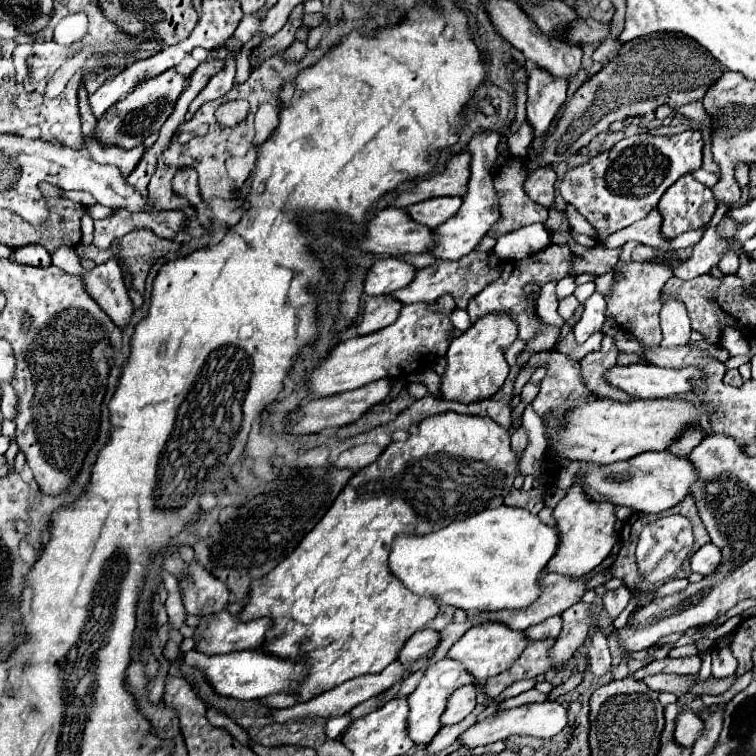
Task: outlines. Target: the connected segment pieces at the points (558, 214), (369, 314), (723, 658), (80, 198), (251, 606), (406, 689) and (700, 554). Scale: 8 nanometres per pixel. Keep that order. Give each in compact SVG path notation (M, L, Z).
M552 208L552 210L550 210L550 216L548 216L548 220L546 220L546 230L548 230L548 232L556 232L556 230L562 226L564 216L566 216L564 210Z
M366 296L366 308L362 314L362 322L358 324L358 334L370 334L384 326L390 326L404 304L400 304L394 296Z
M724 638L712 652L712 676L726 678L736 674L736 658L728 650L728 640Z
M63 191L62 196L75 202L80 202L84 206L90 207L96 204L95 198L85 191Z
M458 412L428 416L406 442L392 442L374 464L358 470L298 548L280 562L278 568L268 572L268 576L252 582L250 602L240 612L240 620L270 616L274 628L268 632L262 650L284 658L296 660L302 656L310 660L312 670L296 690L300 702L324 690L332 690L350 678L382 672L388 664L398 660L398 652L406 640L438 614L438 604L432 596L410 592L392 574L388 566L392 542L400 534L424 536L460 518L470 518L486 508L500 506L512 490L516 472L516 454L510 448L510 434L512 430L484 416L464 416Z
M423 668L411 676L409 676L402 684L398 694L394 698L400 698L402 696L410 695L418 686L420 680L422 679L426 669Z
M708 542L698 552L692 554L690 568L692 568L692 572L700 572L700 574L706 576L706 574L714 572L720 566L720 560L722 560L720 548L716 548L716 544Z

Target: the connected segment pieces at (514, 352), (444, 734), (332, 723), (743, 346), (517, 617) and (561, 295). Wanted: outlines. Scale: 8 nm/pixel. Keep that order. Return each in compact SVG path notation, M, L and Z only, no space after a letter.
M516 340L516 342L506 350L506 362L508 362L510 366L516 366L516 358L524 352L524 346L526 346L526 342Z
M478 704L476 710L474 710L466 720L454 724L454 726L444 726L444 728L440 728L440 732L438 732L438 734L434 736L434 740L428 744L428 752L440 752L440 750L448 748L466 728L470 728L470 726L476 722L476 716L478 716L482 710L484 710L484 704Z
M341 716L330 718L326 722L325 733L331 739L336 739L339 733L342 733L351 723L351 718L349 716Z
M724 328L720 346L726 348L730 356L748 356L750 354L750 342L734 328Z
M546 572L540 578L540 584L544 586L542 596L534 604L530 604L528 608L520 608L520 610L486 612L482 620L498 620L510 628L526 630L532 624L540 624L550 616L564 614L564 610L580 602L586 592L586 582L588 582L588 576L570 578L558 572Z
M566 276L564 280L560 280L558 284L556 284L556 298L558 300L564 300L564 298L568 298L568 296L572 296L574 294L574 288L576 288L576 284L574 284L574 276Z

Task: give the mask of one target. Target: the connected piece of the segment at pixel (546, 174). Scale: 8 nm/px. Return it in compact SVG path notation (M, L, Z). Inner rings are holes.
M550 166L536 168L528 172L528 178L524 182L524 192L530 200L542 204L544 208L550 208L556 198L556 172Z

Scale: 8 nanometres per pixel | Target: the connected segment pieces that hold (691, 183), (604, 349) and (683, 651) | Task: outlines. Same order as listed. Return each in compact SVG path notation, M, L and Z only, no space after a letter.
M684 174L672 188L668 188L668 192L664 192L658 210L664 218L662 236L676 238L682 232L708 224L716 210L716 200L710 188L694 180L690 174Z
M612 336L602 338L602 346L596 352L590 352L582 358L582 376L588 384L588 388L602 398L610 398L620 402L629 402L632 397L626 392L620 392L618 388L612 388L612 384L608 384L604 380L604 372L608 372L608 368L614 368L616 364L616 356L618 356L618 348L612 340Z
M688 644L670 650L669 656L671 658L684 658L687 656L697 655L699 653L695 644Z

